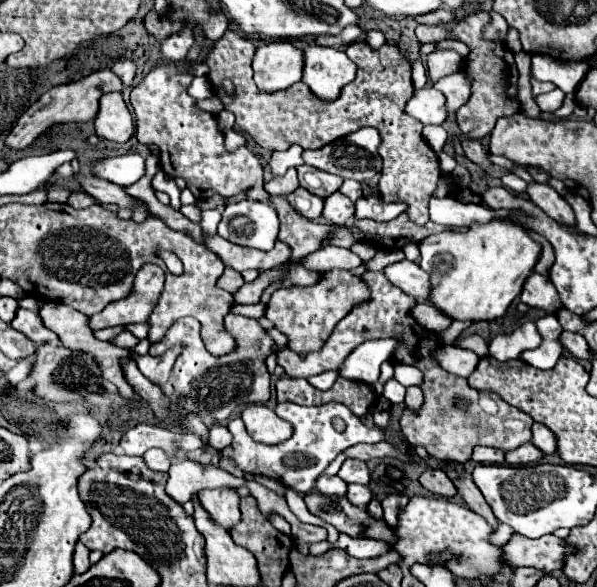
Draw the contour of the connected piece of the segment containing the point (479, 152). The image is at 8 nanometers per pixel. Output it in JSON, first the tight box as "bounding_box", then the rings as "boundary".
{"bounding_box":[462,139,490,169],"boundary":[[[464,139],[464,141],[462,141],[462,149],[464,149],[464,155],[466,155],[470,161],[478,163],[482,169],[488,169],[488,167],[490,167],[490,161],[486,159],[486,149],[482,147],[480,141]]]}

